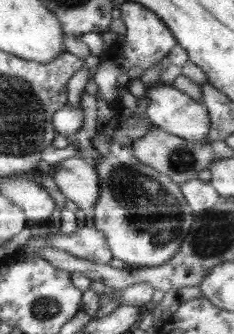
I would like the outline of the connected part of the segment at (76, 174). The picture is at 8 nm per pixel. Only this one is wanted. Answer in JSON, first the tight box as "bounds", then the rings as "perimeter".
{"bounds":[50,156,99,213],"perimeter":[[[74,156],[53,166],[50,173],[59,191],[67,200],[76,203],[81,213],[91,210],[97,204],[99,177],[93,164]]]}

